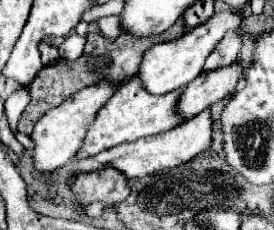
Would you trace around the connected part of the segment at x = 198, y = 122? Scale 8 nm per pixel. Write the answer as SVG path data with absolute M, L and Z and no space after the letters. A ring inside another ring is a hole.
M204 110L200 112L198 116L182 122L180 126L168 130L168 132L162 132L162 134L156 134L156 136L146 136L146 138L140 138L136 142L128 142L128 144L120 144L120 146L114 146L110 150L104 150L92 158L86 158L82 162L76 162L76 164L70 164L70 166L64 166L60 170L56 170L52 174L52 178L56 182L66 182L70 176L76 176L78 172L90 172L90 170L102 170L106 166L114 166L118 168L120 172L124 172L128 178L142 178L142 176L148 176L148 174L154 174L158 170L166 170L166 168L176 168L176 166L182 166L186 162L190 162L192 158L196 158L198 154L202 152L208 152L212 148L212 134L214 134L214 120L212 120L212 114L210 110Z

